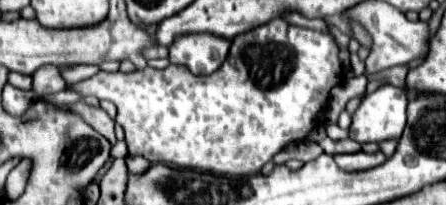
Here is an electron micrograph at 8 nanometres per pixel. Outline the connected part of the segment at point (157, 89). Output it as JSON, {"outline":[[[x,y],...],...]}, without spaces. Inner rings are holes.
{"outline":[[[273,18],[267,24],[261,24],[249,32],[243,32],[239,36],[233,38],[231,42],[231,50],[227,60],[221,64],[221,68],[209,76],[195,76],[191,74],[187,68],[181,66],[173,66],[169,64],[165,70],[155,70],[155,68],[143,68],[143,70],[135,70],[131,74],[125,72],[99,72],[93,78],[87,78],[83,82],[73,84],[73,90],[77,90],[81,94],[81,98],[85,96],[95,96],[99,100],[111,100],[117,106],[117,124],[123,126],[125,130],[125,140],[129,146],[129,154],[139,154],[143,158],[147,158],[151,164],[163,162],[163,164],[175,164],[179,168],[193,168],[193,170],[203,170],[203,172],[213,172],[213,174],[235,174],[235,176],[249,176],[249,174],[259,174],[261,168],[273,160],[273,156],[277,152],[281,152],[285,146],[289,146],[291,142],[297,140],[305,140],[317,126],[319,126],[319,114],[323,104],[329,98],[331,88],[341,80],[341,64],[339,64],[339,48],[335,44],[335,40],[331,38],[329,32],[319,32],[319,30],[311,30],[311,28],[299,28],[299,26],[291,26],[287,24],[283,18]]]}

